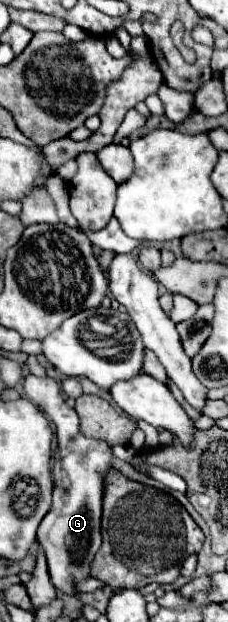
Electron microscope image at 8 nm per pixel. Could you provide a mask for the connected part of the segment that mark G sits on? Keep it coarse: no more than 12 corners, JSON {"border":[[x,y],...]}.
{"border":[[49,377],[25,391],[57,429],[53,505],[37,541],[73,595],[101,547],[113,451],[79,431]]}

